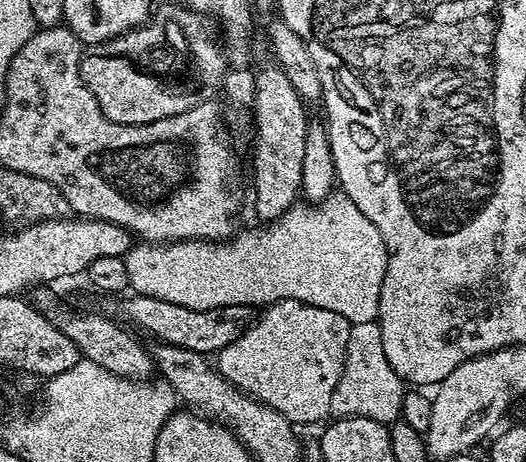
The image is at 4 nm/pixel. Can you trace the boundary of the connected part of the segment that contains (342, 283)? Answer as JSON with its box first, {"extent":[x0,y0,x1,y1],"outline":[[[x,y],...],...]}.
{"extent":[124,191,387,323],"outline":[[[341,191],[331,192],[329,196],[317,203],[302,204],[304,205],[301,205],[301,203],[293,204],[289,210],[282,213],[278,218],[263,224],[263,229],[246,229],[243,233],[241,230],[235,232],[233,237],[221,243],[211,243],[209,241],[176,241],[173,243],[139,244],[137,246],[139,249],[137,247],[131,248],[124,257],[129,288],[131,290],[134,288],[133,292],[143,297],[164,299],[168,303],[176,303],[180,307],[188,307],[189,309],[219,309],[220,307],[228,307],[229,305],[267,307],[273,305],[274,302],[282,300],[298,300],[299,303],[304,305],[327,308],[328,311],[334,311],[351,323],[368,323],[375,320],[378,316],[380,287],[384,283],[387,258],[386,244],[380,235],[380,231],[376,231],[376,227],[368,219],[368,215],[364,215],[364,211],[360,211],[360,207],[356,207],[356,203],[352,203],[352,199],[348,199],[345,193]]]}

